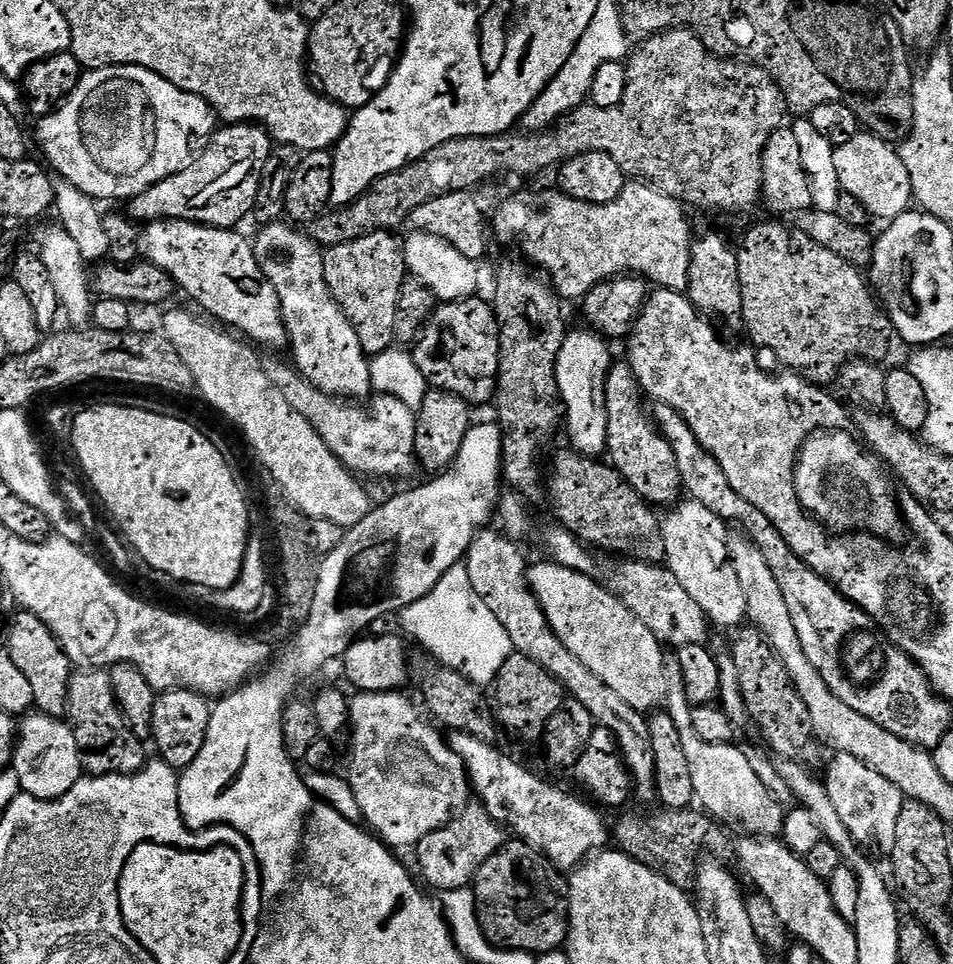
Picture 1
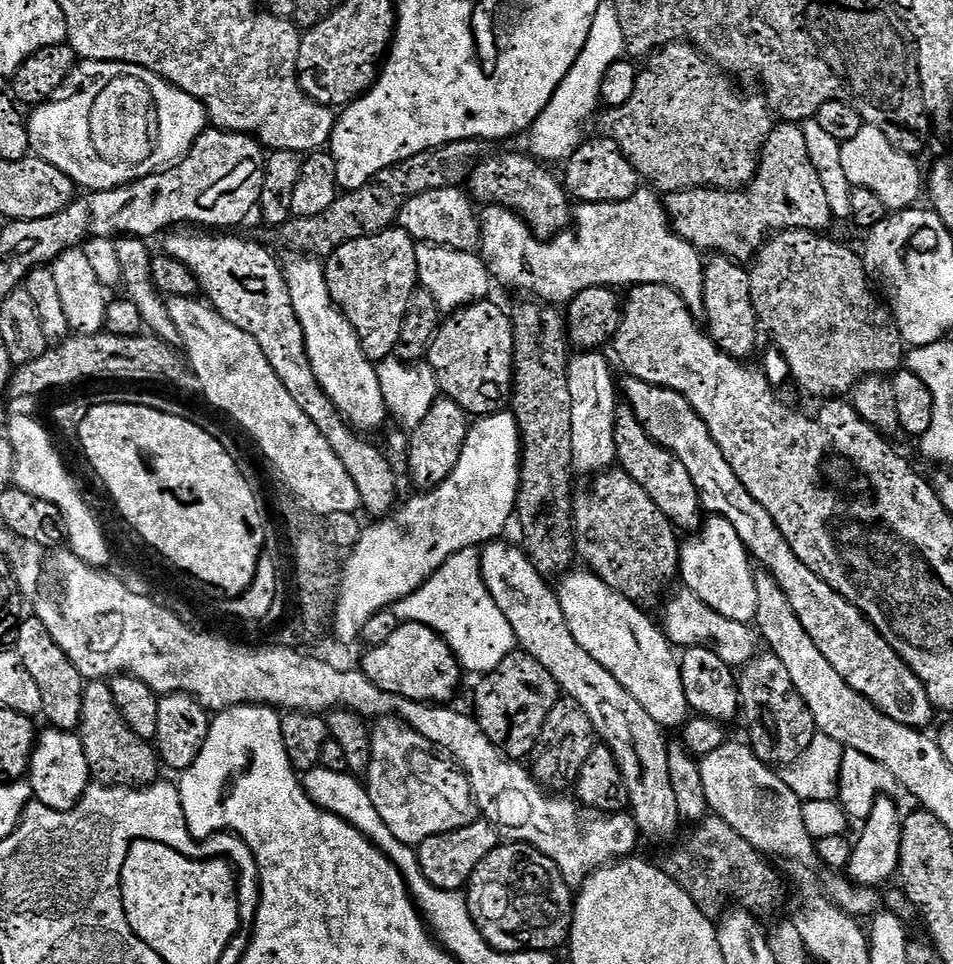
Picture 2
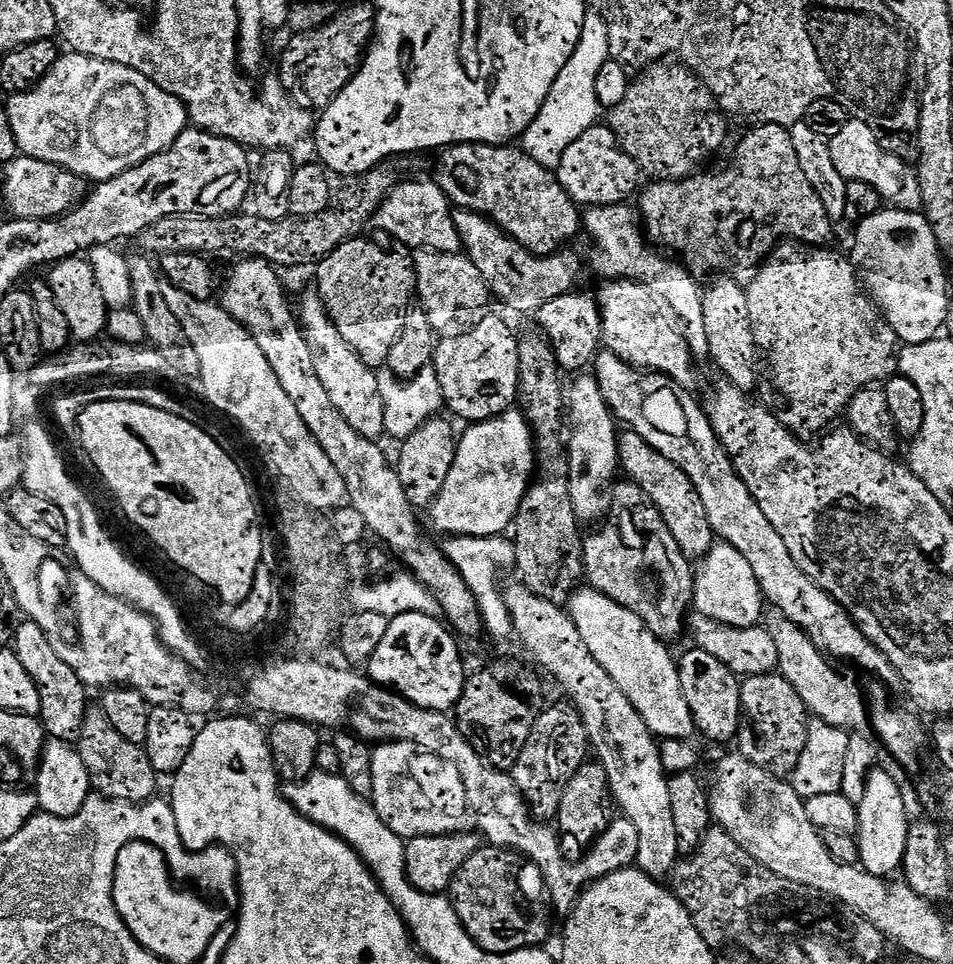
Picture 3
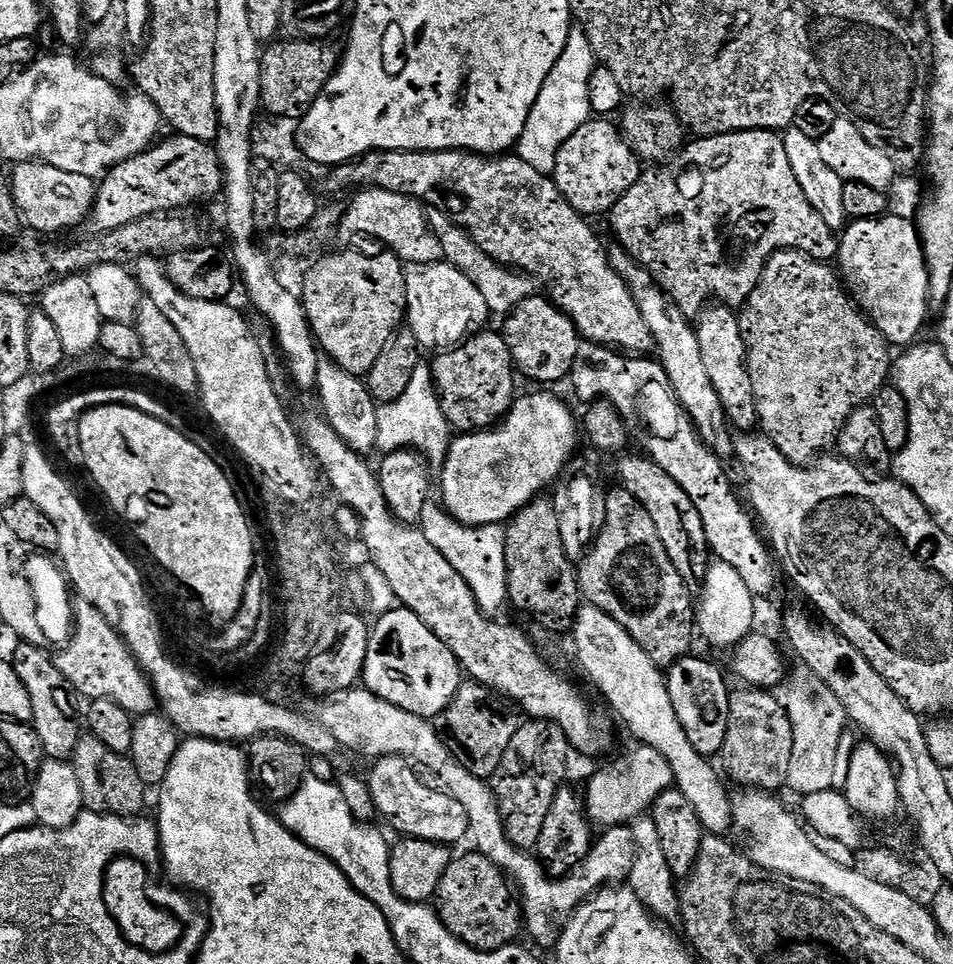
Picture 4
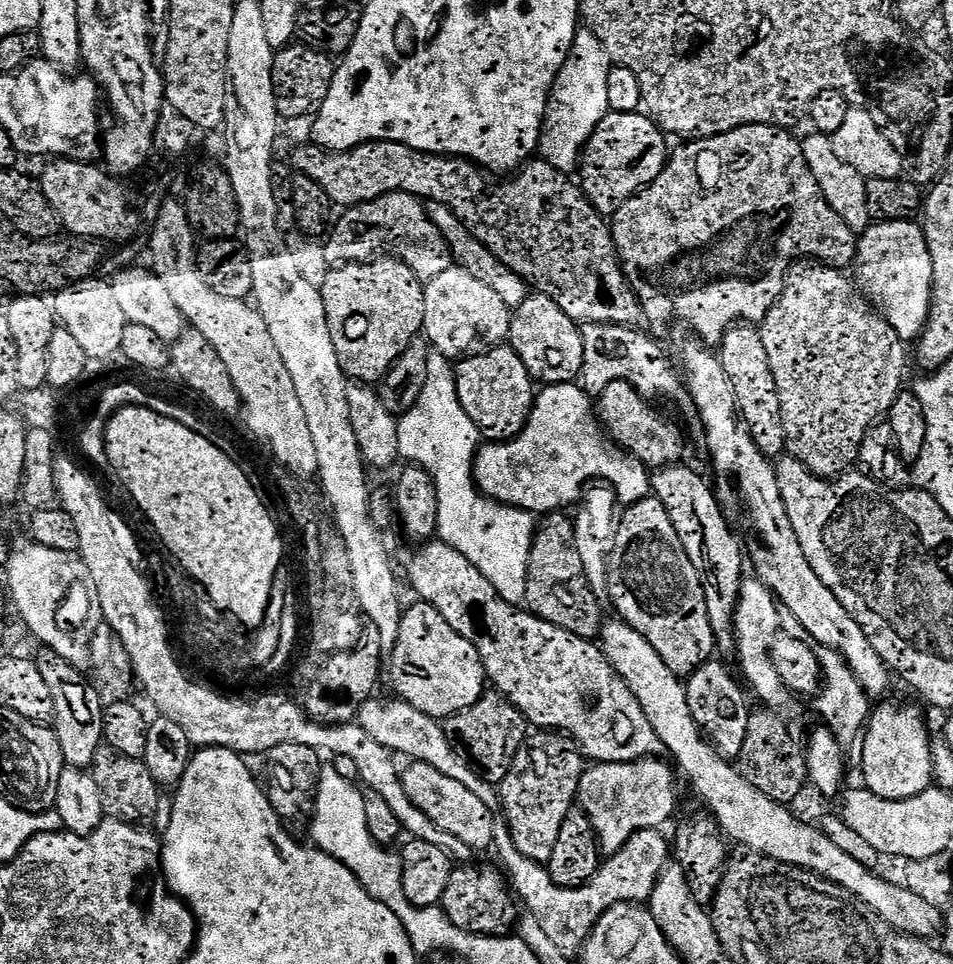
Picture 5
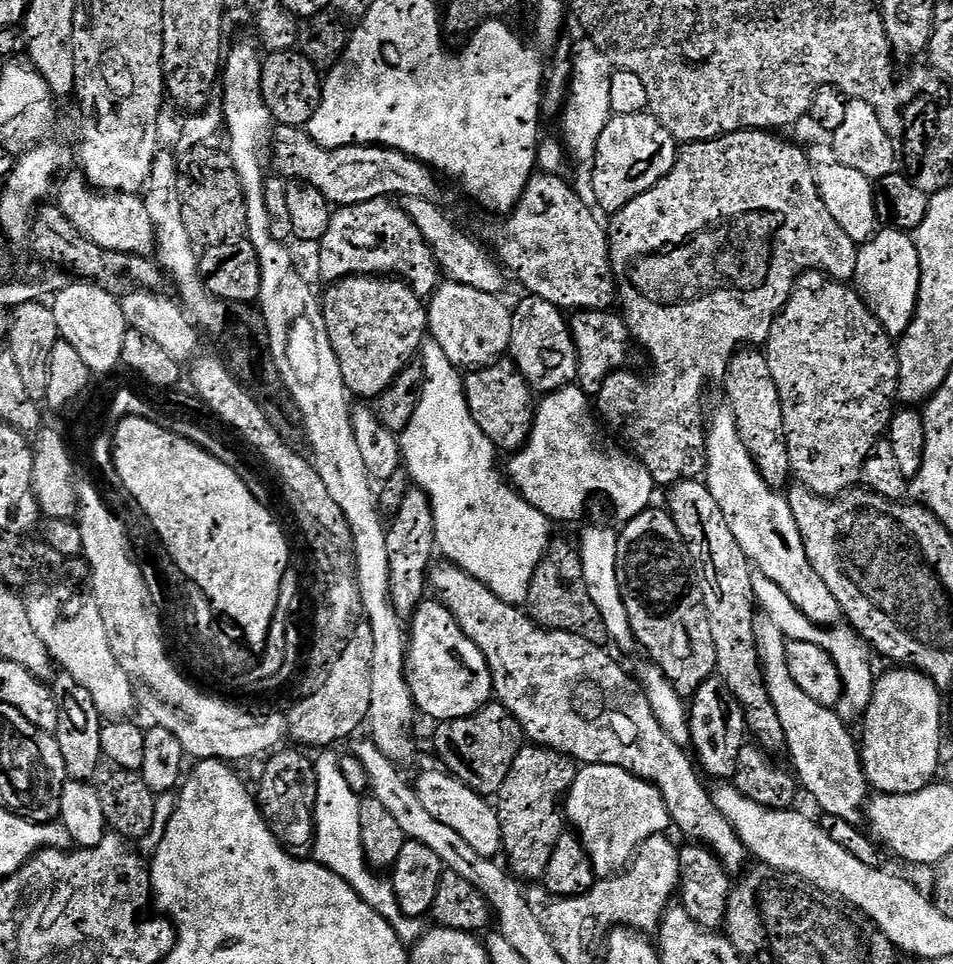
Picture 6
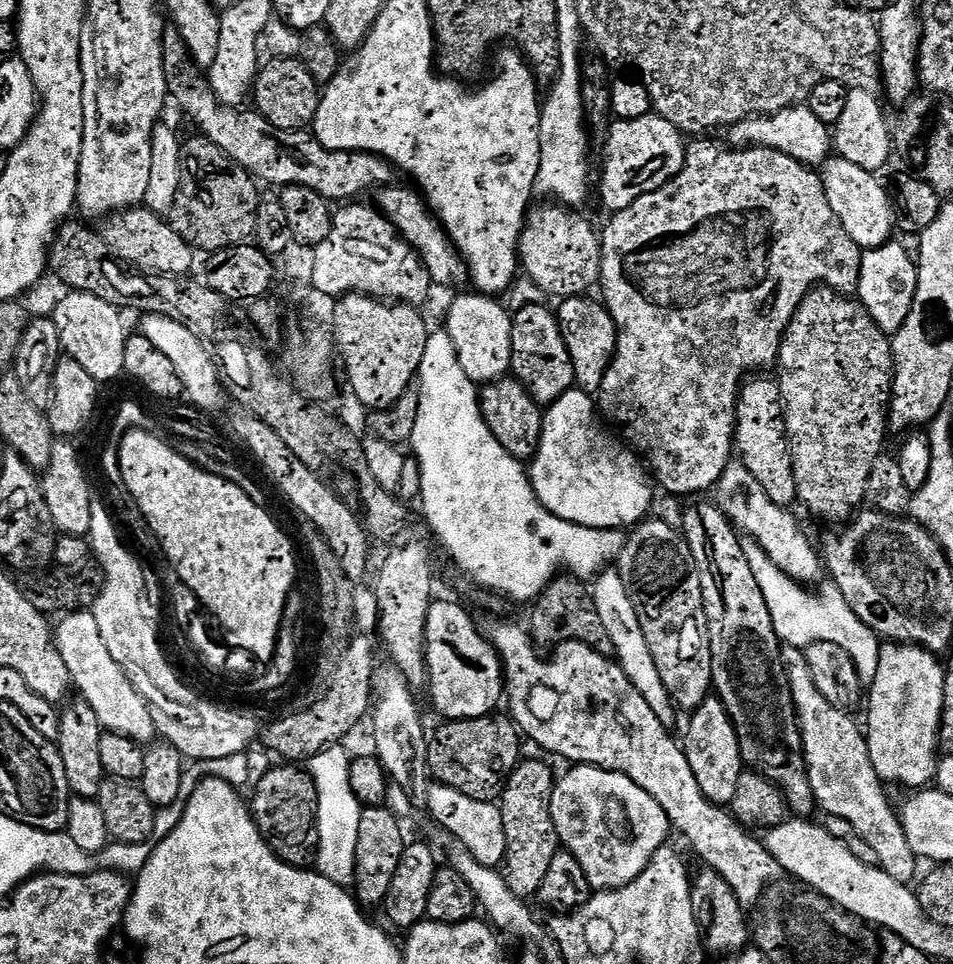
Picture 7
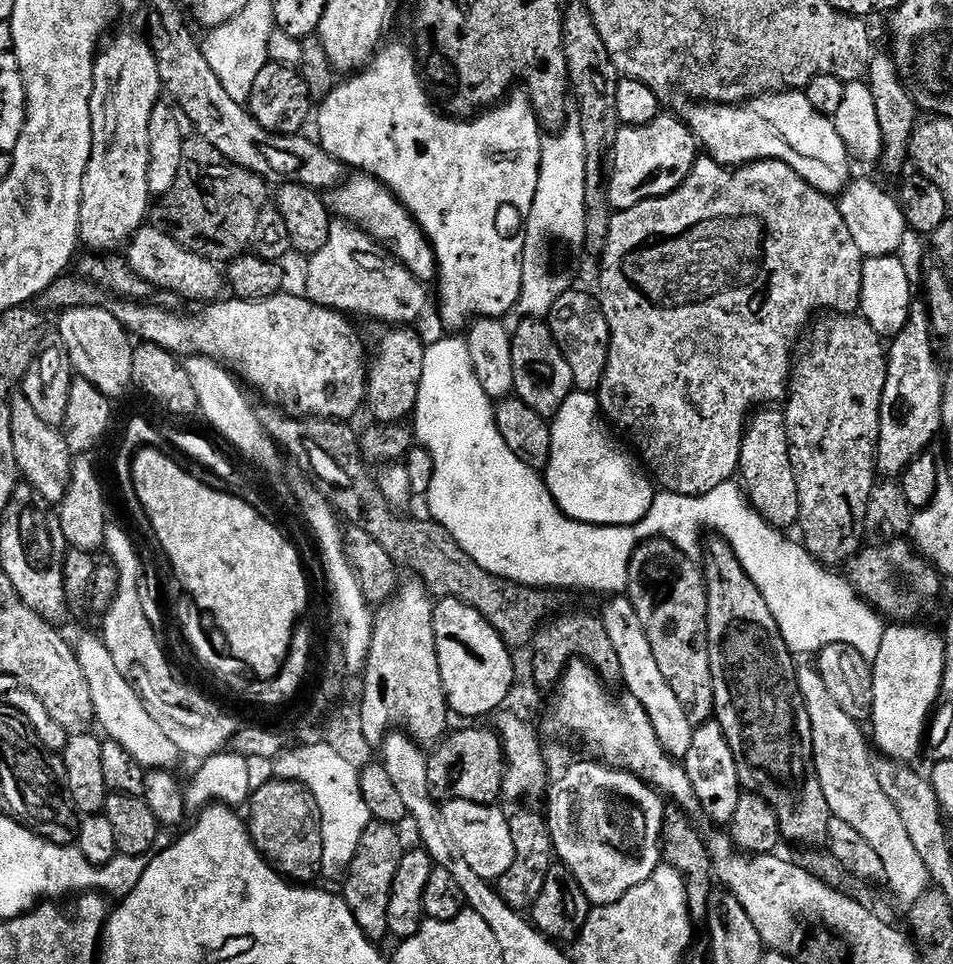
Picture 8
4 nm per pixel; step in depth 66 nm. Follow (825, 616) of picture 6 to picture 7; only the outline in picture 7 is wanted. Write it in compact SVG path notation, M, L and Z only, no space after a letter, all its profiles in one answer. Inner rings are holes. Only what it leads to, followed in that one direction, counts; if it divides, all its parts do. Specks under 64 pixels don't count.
M734 458L728 464L720 483L716 487L724 501L721 508L739 533L746 535L762 547L766 555L788 577L803 585L810 586L819 583L824 574L821 557L816 552L789 509L775 504L768 498L766 492L754 474L738 459Z

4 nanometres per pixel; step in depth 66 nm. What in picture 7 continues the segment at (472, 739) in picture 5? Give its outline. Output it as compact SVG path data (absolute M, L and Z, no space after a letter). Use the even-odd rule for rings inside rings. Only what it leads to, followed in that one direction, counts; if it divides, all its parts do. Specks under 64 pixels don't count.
M493 714L469 720L449 720L431 733L428 742L428 765L435 783L445 784L466 798L487 804L499 801L508 779L521 763L522 733L507 715Z

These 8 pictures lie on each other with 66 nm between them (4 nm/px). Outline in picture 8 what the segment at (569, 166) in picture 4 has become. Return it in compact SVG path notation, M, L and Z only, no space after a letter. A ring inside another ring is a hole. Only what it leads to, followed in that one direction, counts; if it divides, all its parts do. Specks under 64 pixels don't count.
M662 114L646 126L621 127L616 149L613 150L610 159L612 161L612 177L610 178L608 197L613 209L629 208L638 206L638 202L657 200L659 196L669 196L674 190L678 190L678 186L682 186L682 182L686 182L690 170L697 162L698 141L692 135L692 129L683 119L675 120L668 114Z

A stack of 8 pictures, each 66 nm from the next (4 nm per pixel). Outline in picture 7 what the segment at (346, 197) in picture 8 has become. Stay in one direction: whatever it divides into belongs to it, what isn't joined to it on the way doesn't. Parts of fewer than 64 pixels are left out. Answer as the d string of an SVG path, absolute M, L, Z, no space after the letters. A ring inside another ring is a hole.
M389 186L379 189L375 193L375 207L383 213L385 220L392 224L400 234L400 239L407 242L420 256L420 261L426 266L430 274L433 285L452 284L456 280L456 275L461 275L462 261L456 248L452 245L452 240L441 227L439 220L432 215L424 198L411 187L396 188Z

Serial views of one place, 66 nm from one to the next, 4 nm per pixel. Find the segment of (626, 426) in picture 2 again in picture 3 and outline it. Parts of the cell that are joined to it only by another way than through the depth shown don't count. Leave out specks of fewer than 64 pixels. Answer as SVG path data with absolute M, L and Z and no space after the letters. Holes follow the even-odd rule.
M645 451L644 464L632 464L628 468L629 477L644 489L645 496L662 514L670 534L674 534L674 542L678 550L687 556L689 561L700 562L714 545L714 533L704 508L692 485L691 478L684 473L678 464L656 451Z

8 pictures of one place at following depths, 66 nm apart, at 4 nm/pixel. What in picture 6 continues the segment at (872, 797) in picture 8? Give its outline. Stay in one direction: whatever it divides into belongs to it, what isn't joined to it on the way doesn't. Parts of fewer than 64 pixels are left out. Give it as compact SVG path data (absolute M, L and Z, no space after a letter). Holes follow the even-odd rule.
M778 632L773 635L766 655L761 655L761 669L768 697L782 722L785 747L792 756L797 781L814 798L821 813L857 823L870 796L857 737L855 740L835 709L815 702L794 682L789 672L787 641Z

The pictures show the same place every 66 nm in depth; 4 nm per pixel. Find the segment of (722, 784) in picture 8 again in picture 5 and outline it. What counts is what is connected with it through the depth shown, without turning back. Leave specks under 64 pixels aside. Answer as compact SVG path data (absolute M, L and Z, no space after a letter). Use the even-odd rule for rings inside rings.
M705 662L687 677L686 691L689 706L689 714L693 716L693 721L702 730L706 740L716 752L725 757L735 757L740 751L744 735L748 729L748 716L742 705L736 701L736 695L740 688L736 685L736 680L720 664Z

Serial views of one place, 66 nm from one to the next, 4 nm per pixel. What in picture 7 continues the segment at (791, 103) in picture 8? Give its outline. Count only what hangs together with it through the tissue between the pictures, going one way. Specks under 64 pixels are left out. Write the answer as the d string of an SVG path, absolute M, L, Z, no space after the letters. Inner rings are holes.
M797 106L787 108L781 112L773 112L771 116L754 116L737 124L731 125L727 129L727 143L734 148L773 148L790 158L794 158L799 164L809 166L820 166L828 160L834 148L834 136L830 131L829 125L823 124L814 116L807 106Z

